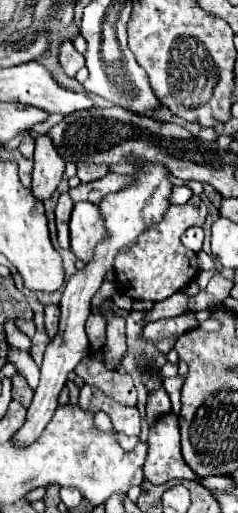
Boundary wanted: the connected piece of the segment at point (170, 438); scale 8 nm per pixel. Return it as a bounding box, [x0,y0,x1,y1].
[144,411,198,485]

